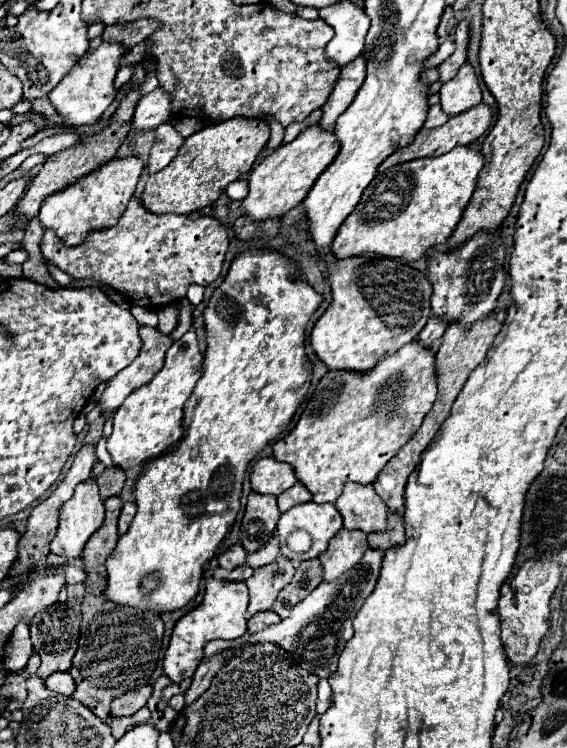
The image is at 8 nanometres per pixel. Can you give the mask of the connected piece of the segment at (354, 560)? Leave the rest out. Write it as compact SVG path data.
M340 530L338 536L334 536L330 540L328 550L324 552L324 556L320 554L320 562L324 566L324 580L336 580L340 574L344 574L346 570L350 570L352 566L356 566L364 552L368 550L366 544L366 534L360 530Z

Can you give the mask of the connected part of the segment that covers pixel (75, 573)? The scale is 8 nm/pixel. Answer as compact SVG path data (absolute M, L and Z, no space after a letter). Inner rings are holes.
M54 566L54 572L56 570L64 572L68 584L78 584L78 582L86 580L86 572L82 568L76 568L76 566Z

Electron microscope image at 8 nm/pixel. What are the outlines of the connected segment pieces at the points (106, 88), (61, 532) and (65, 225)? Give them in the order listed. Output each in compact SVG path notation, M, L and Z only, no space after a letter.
M102 42L96 50L86 52L72 70L60 80L60 84L48 94L50 102L58 110L58 114L66 120L66 124L72 124L76 128L80 126L92 126L100 120L102 112L114 102L118 90L114 88L114 78L120 68L122 56L128 50L120 42Z
M94 480L82 482L74 496L60 510L60 526L50 542L52 554L64 556L66 560L82 558L82 550L88 538L104 522L104 502L100 498Z
M136 156L128 158L112 158L100 168L96 168L92 174L82 176L80 180L72 182L64 190L58 190L44 198L44 204L40 206L40 222L46 230L54 230L56 236L68 244L78 246L90 230L112 226L118 222L118 218L124 214L128 200L132 198L138 178L144 172L144 162Z

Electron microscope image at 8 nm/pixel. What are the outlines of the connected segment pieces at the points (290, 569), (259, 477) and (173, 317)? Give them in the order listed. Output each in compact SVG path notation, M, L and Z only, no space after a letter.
M278 556L272 564L254 570L252 578L246 580L246 586L250 590L250 606L248 606L248 618L256 612L272 610L278 592L290 584L294 572L298 568L298 562L292 562L288 558Z
M260 458L250 474L250 486L258 494L280 496L296 482L298 480L292 466L288 466L286 462L278 462L276 458Z
M166 306L166 308L160 308L158 310L158 318L160 318L160 324L158 324L158 330L162 334L170 334L176 324L178 324L178 314L176 314L176 308L174 306Z

